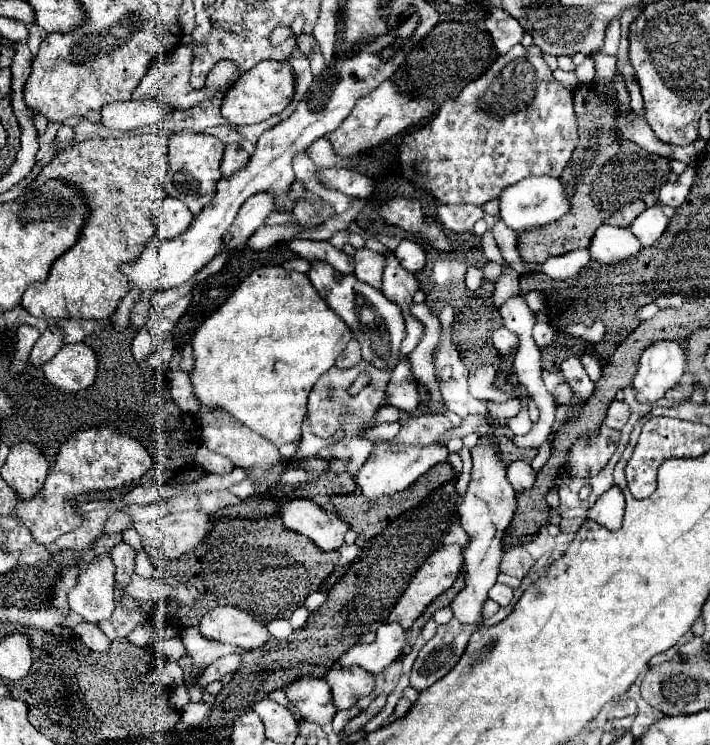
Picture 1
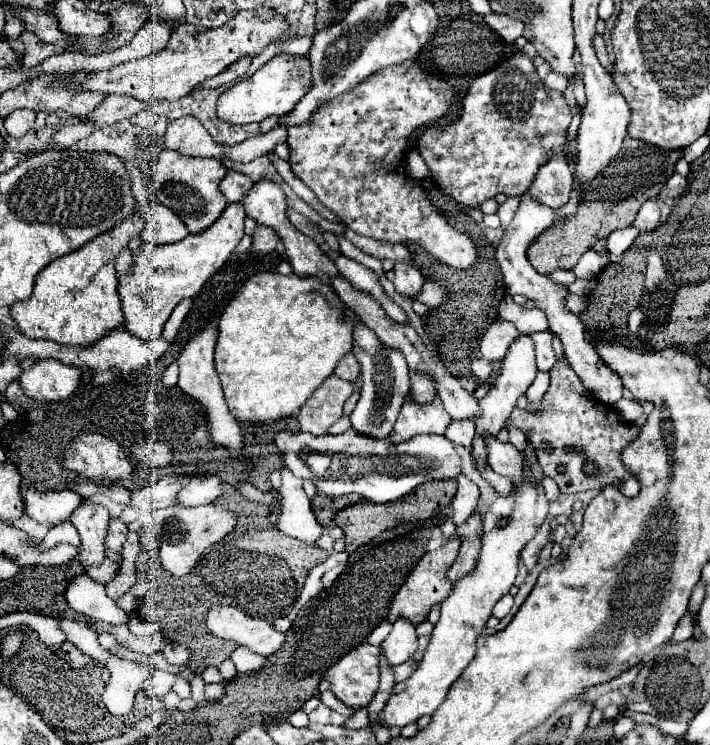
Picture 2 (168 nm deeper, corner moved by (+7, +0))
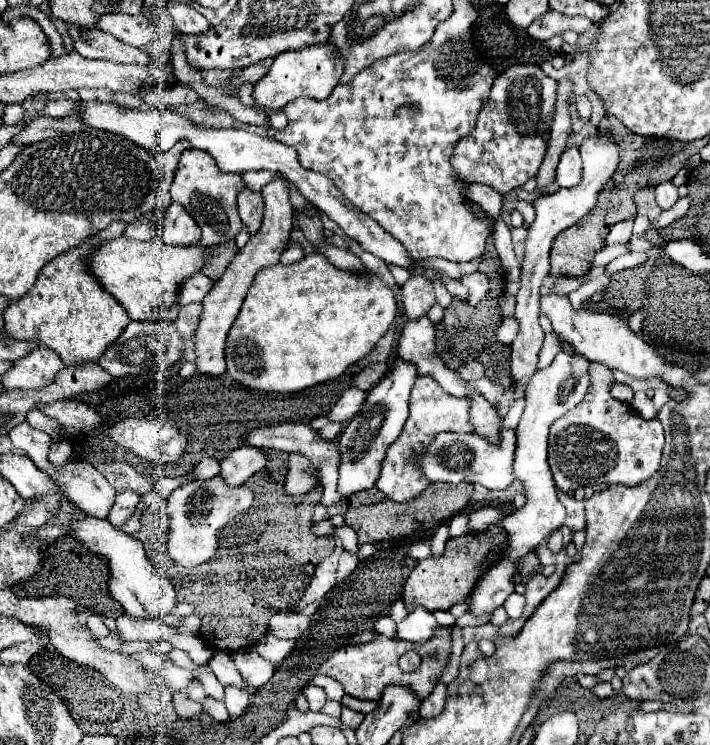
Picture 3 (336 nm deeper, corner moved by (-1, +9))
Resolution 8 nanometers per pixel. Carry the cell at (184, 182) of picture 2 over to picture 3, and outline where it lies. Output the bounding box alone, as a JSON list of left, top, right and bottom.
[172,150,244,246]

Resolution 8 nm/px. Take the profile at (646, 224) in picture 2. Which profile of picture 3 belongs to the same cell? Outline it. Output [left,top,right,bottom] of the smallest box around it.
[656,182,678,210]

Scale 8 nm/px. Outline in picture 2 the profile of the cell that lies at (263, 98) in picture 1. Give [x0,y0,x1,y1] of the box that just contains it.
[216,55,310,125]

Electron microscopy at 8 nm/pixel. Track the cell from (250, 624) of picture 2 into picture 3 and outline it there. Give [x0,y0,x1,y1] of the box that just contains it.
[268,614,312,638]

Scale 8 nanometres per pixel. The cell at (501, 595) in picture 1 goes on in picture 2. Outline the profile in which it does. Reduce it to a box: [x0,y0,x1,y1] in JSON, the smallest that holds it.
[492,593,514,619]

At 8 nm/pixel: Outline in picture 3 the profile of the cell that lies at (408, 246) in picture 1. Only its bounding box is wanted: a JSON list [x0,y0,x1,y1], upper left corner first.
[402,274,436,320]

